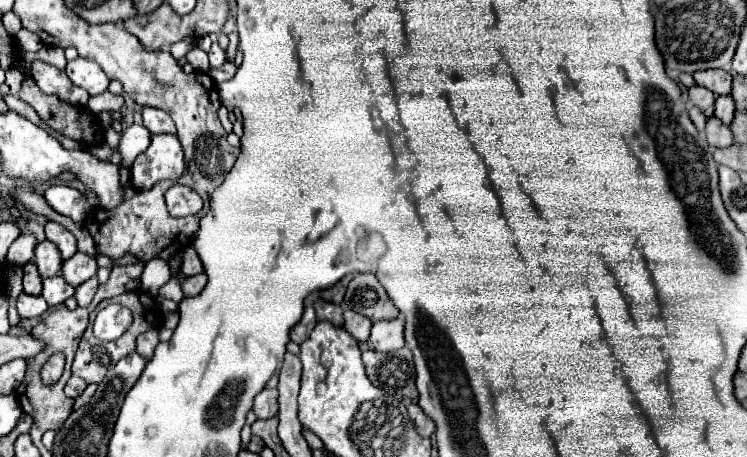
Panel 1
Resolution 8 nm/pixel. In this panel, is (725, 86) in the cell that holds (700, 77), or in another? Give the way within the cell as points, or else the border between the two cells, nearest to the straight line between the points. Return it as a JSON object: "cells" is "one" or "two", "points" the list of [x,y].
{"cells":"one","points":[[708,77]]}

